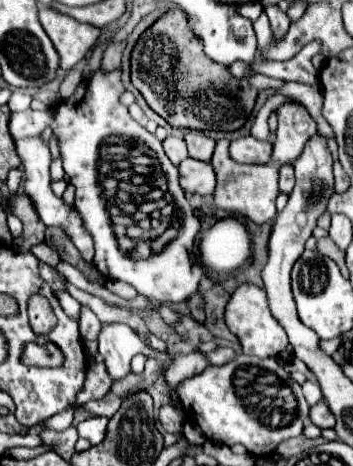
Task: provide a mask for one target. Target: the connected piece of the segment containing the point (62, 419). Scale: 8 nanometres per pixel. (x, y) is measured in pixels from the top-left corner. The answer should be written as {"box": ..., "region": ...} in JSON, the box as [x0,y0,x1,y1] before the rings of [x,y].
{"box":[42,410,74,432],"region":[[[64,410],[64,412],[60,412],[60,414],[56,414],[56,416],[48,418],[48,420],[44,420],[42,424],[44,424],[46,430],[62,432],[62,430],[66,430],[72,424],[72,416],[74,416],[74,410]]]}

